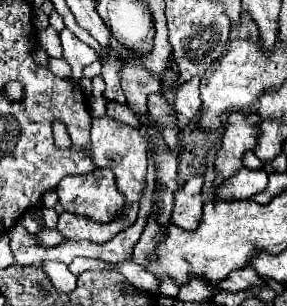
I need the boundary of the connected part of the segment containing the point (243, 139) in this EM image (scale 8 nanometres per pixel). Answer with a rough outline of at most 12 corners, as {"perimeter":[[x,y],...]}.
{"perimeter":[[228,113],[214,159],[214,189],[244,169],[256,125]]}

